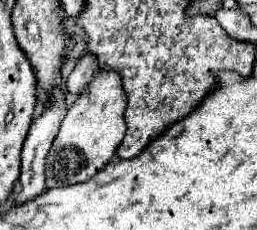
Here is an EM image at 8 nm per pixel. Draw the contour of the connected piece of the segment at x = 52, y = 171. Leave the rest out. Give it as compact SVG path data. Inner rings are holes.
M98 72L88 90L70 106L46 156L46 190L86 182L114 158L116 148L126 134L124 110L126 94L122 90L120 76L116 72Z

